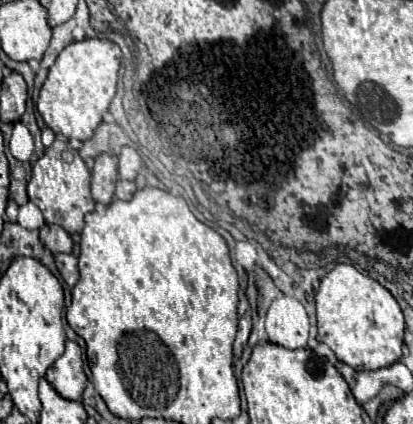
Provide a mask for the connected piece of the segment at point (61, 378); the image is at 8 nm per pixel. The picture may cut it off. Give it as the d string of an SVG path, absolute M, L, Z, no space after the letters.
M67 340L65 352L47 370L45 378L65 400L81 400L87 384L87 376L81 364L81 348L75 342Z

